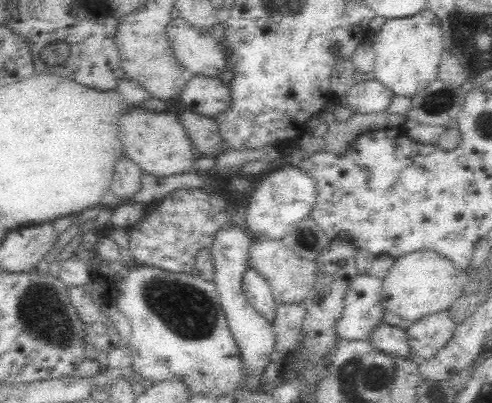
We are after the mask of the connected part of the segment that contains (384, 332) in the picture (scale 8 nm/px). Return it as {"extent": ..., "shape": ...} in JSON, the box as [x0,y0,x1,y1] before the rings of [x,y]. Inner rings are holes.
{"extent":[366,323,415,359],"shape":[[[386,323],[377,324],[366,340],[377,350],[382,350],[392,357],[415,359],[409,347],[408,334],[404,328],[399,326],[391,326]]]}

